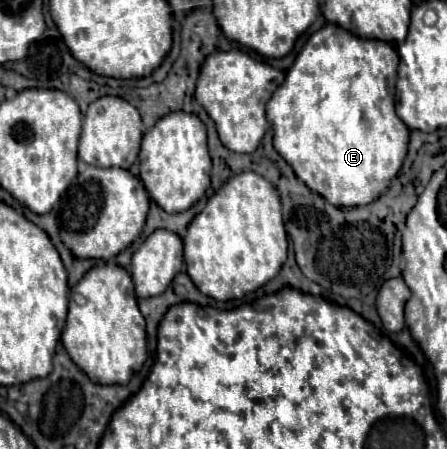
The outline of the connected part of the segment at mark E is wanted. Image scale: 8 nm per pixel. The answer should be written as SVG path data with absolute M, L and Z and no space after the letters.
M328 22L308 38L294 64L288 68L286 80L266 104L266 118L274 130L274 148L278 154L310 190L318 192L334 206L364 206L376 200L402 168L410 132L394 110L398 60L398 52L390 42L360 38Z

